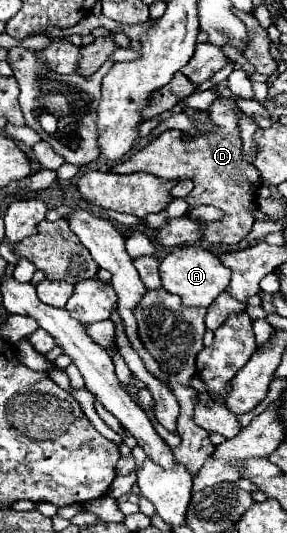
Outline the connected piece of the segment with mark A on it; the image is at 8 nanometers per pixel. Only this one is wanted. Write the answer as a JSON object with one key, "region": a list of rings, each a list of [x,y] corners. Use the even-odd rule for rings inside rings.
{"region":[[[181,246],[163,258],[163,262],[159,264],[159,276],[161,276],[163,288],[171,294],[181,296],[181,302],[185,306],[207,308],[227,288],[231,270],[227,266],[223,266],[223,262],[215,254],[211,254],[209,250],[205,250],[201,246]]]}

